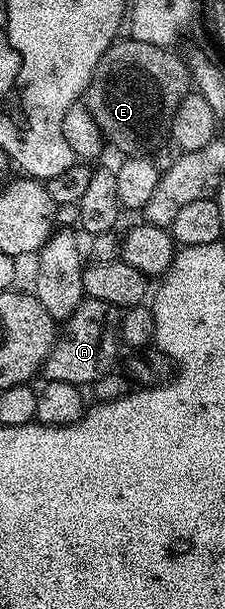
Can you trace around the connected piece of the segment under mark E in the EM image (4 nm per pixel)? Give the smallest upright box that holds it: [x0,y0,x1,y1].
[83,37,191,157]

